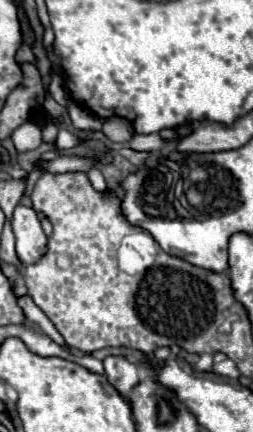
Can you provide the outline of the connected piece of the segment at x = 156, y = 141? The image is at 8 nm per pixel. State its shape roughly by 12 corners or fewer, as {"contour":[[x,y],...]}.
{"contour":[[133,134],[127,148],[155,152],[169,146],[159,134]]}

